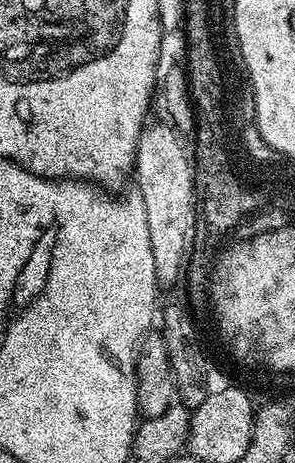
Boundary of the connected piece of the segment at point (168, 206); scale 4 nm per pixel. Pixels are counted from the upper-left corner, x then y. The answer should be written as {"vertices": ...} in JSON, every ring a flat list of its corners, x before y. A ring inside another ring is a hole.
{"vertices":[[152,121,150,124,144,125,141,136,139,137,139,143,137,144,137,152,135,153,135,164,133,167,133,182,137,185,137,192,143,197,143,203,145,204,145,220,149,220,149,248,153,248,153,268,157,272,157,280,159,281,160,287,167,288,174,284,175,280,180,279,181,271,185,266,185,255,189,250,189,232,195,229,195,212,197,209,197,195,195,192,195,171,193,169,192,163,189,161,189,154,183,151,183,146,179,141,181,141,180,135,176,133,174,129,166,121,155,122]]}

